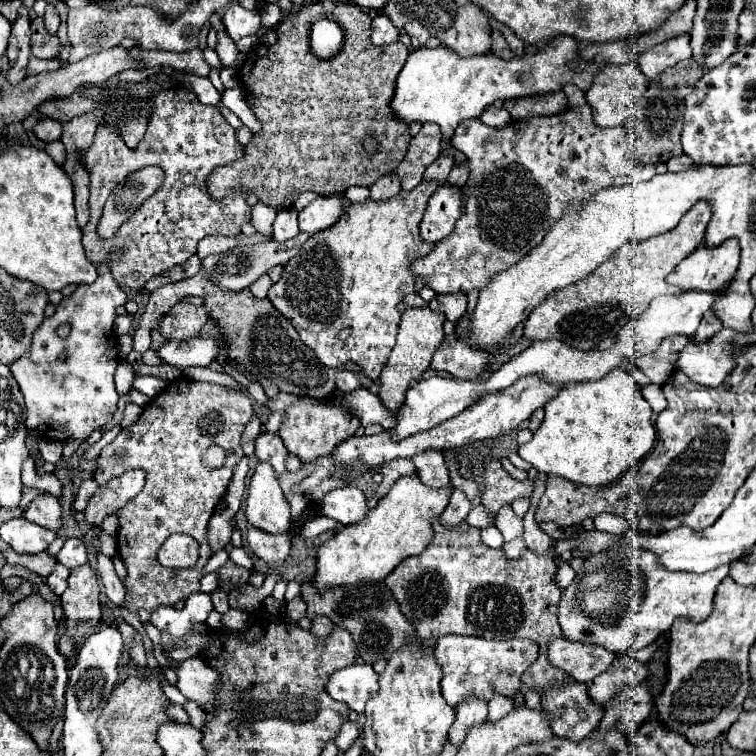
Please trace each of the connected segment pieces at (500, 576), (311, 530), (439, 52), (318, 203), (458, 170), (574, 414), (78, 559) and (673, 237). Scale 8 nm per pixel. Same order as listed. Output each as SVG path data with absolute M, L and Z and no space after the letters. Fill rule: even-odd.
M434 520L434 538L430 546L420 556L410 556L394 568L384 584L392 590L396 602L400 604L402 614L414 624L418 638L432 640L440 638L442 634L460 634L460 636L480 636L490 640L510 640L510 638L530 638L538 642L542 654L546 654L548 642L552 636L560 636L558 626L558 602L562 590L554 584L556 560L554 560L556 540L544 554L536 554L534 550L526 548L522 558L510 562L502 550L492 550L482 544L480 530L462 522L458 528L444 528L440 520Z
M314 516L314 518L310 518L310 520L306 520L306 522L302 524L300 536L302 536L302 538L316 538L316 536L320 536L320 534L326 532L326 530L335 530L341 527L343 527L343 525L334 519L326 518L326 516Z
M556 36L534 56L516 56L512 60L502 60L494 52L462 58L448 46L422 46L410 52L402 72L398 74L392 110L404 122L438 124L442 128L442 138L450 140L462 120L478 118L496 100L522 98L526 94L550 94L562 90L566 84L574 84L586 92L592 86L594 74L598 74L606 64L594 66L594 62L586 62L582 70L572 70L570 62L578 56L578 50L580 42L570 40L570 36Z
M340 194L318 196L298 214L300 230L314 234L314 232L320 232L320 230L332 226L344 212L342 202L344 202L344 198Z
M454 166L452 172L448 174L448 180L446 184L448 186L456 186L456 188L462 188L466 184L466 178L468 178L468 166Z
M614 368L606 376L582 384L570 382L544 406L546 416L528 444L518 446L520 458L530 462L538 472L562 476L574 484L604 486L624 474L632 464L640 462L654 446L656 430L652 426L652 408L644 400L638 384L624 368Z
M68 538L66 544L64 544L64 548L58 552L56 558L66 568L76 568L76 566L80 566L80 564L86 562L86 548L84 548L82 540Z
M696 202L674 230L642 242L624 244L614 256L598 266L598 270L582 278L582 282L574 282L574 286L566 286L566 290L558 290L558 294L550 294L546 302L538 304L524 324L524 334L532 340L562 340L576 350L592 350L604 338L616 338L628 318L646 310L656 296L686 292L670 286L666 278L674 272L678 262L702 244L706 222L710 222L710 206L706 206L706 202Z

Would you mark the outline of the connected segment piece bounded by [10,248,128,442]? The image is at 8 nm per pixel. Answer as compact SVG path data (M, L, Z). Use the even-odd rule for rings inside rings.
M110 250L106 258L96 264L98 280L92 284L80 284L74 294L64 298L54 316L46 318L36 330L28 352L10 366L26 400L26 426L42 432L50 440L86 440L90 432L108 424L116 412L118 394L114 388L114 372L120 358L112 326L116 320L116 306L122 306L128 300L126 292L110 274L112 262L118 258L122 258L122 250ZM64 322L72 326L68 338L56 334L56 328ZM62 352L68 354L64 362L58 360Z

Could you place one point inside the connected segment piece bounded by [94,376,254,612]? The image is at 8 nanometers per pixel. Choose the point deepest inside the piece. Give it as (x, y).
(167, 442)

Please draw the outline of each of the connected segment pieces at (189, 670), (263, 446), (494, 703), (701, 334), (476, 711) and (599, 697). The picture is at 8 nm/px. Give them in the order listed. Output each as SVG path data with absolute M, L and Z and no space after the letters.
M188 658L176 662L178 682L174 684L188 700L198 702L198 706L208 708L216 698L216 688L220 684L220 674L210 668L200 658Z
M262 432L262 434L254 440L254 444L256 444L256 456L258 456L258 460L270 462L270 464L274 466L276 474L280 476L280 474L286 470L284 458L286 458L286 454L288 454L282 438L280 438L278 434L274 434L274 432Z
M494 696L494 698L490 698L490 702L488 702L488 718L490 718L492 722L494 722L494 720L500 720L500 718L506 716L512 708L514 708L512 698Z
M708 310L704 316L702 316L702 322L694 334L694 340L702 342L702 340L708 340L710 336L714 336L718 330L722 330L722 320L712 312Z
M468 698L466 702L462 702L462 706L456 706L456 720L448 732L448 740L460 746L466 738L468 728L484 720L486 720L486 702L482 702L482 698Z
M616 656L606 672L602 672L594 682L588 682L588 694L596 704L604 704L614 698L624 686L642 680L648 674L646 664L638 664L630 656Z

